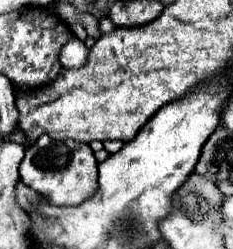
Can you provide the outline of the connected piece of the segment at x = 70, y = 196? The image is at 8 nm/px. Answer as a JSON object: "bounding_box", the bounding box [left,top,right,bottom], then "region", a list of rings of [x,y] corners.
{"bounding_box":[20,135,98,207],"region":[[[42,135],[30,149],[26,149],[26,155],[20,163],[20,179],[48,203],[58,207],[72,207],[84,203],[96,193],[98,161],[86,143],[76,143],[72,139],[54,141],[48,135]]]}

